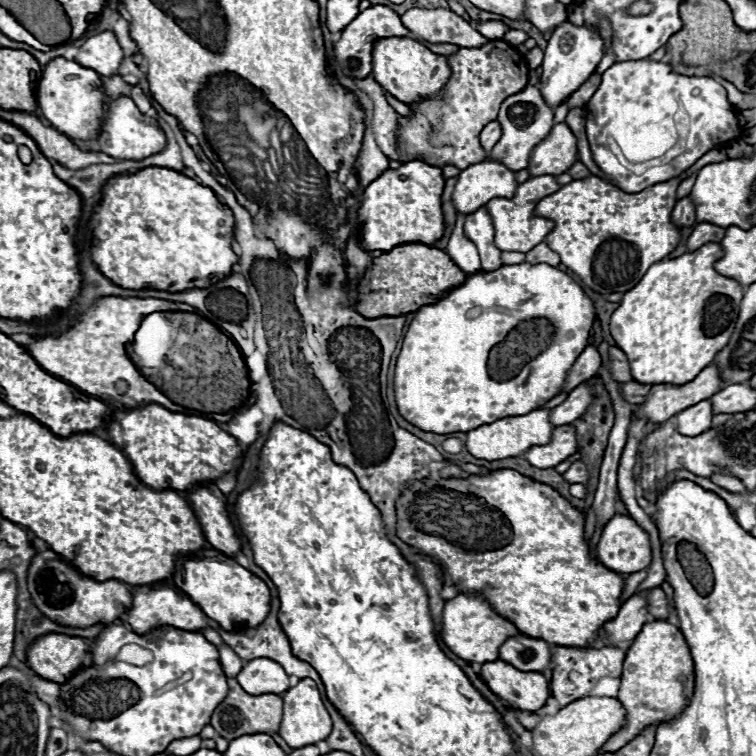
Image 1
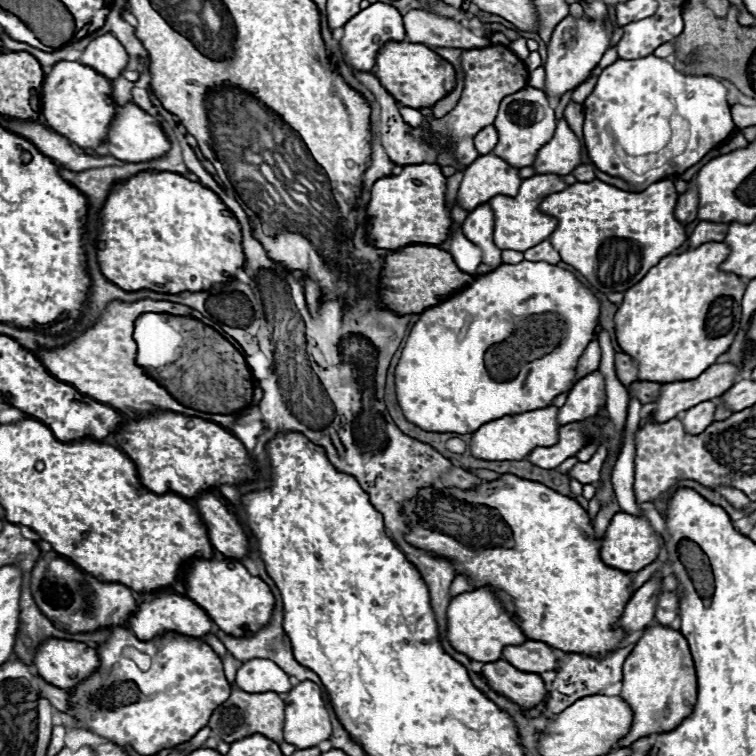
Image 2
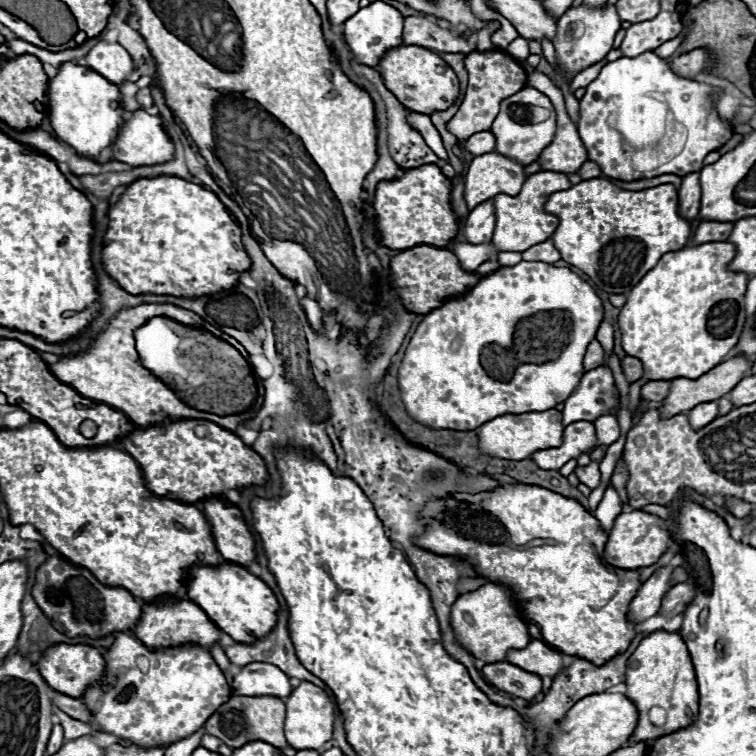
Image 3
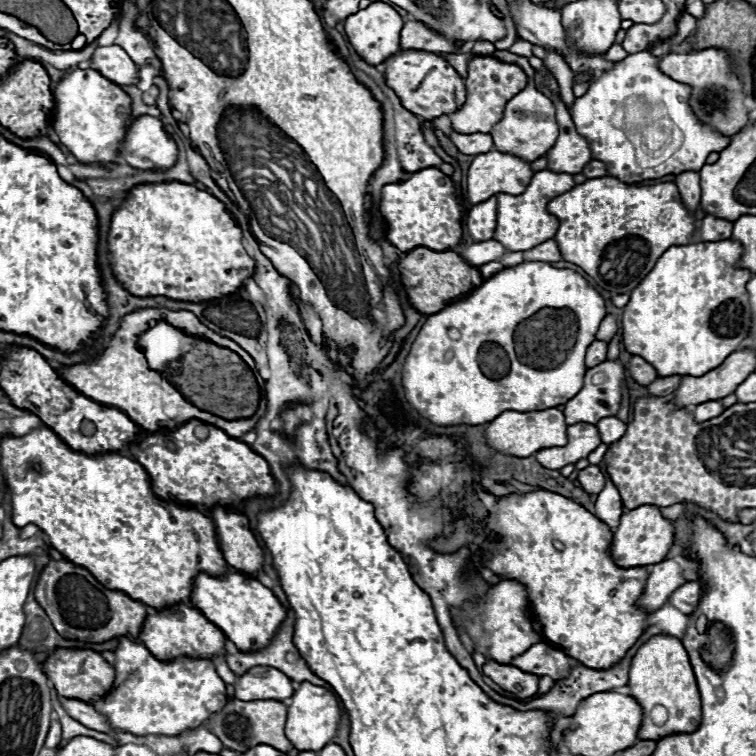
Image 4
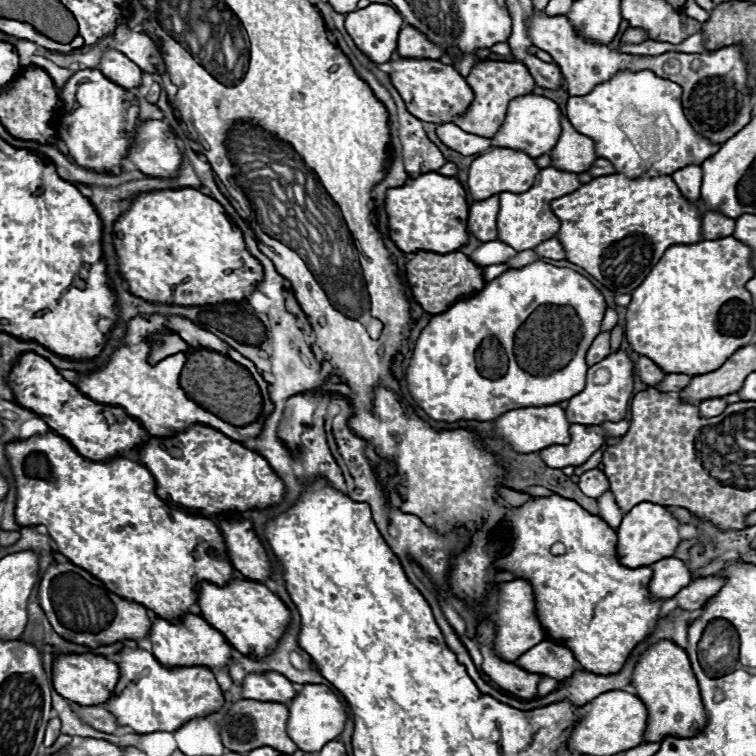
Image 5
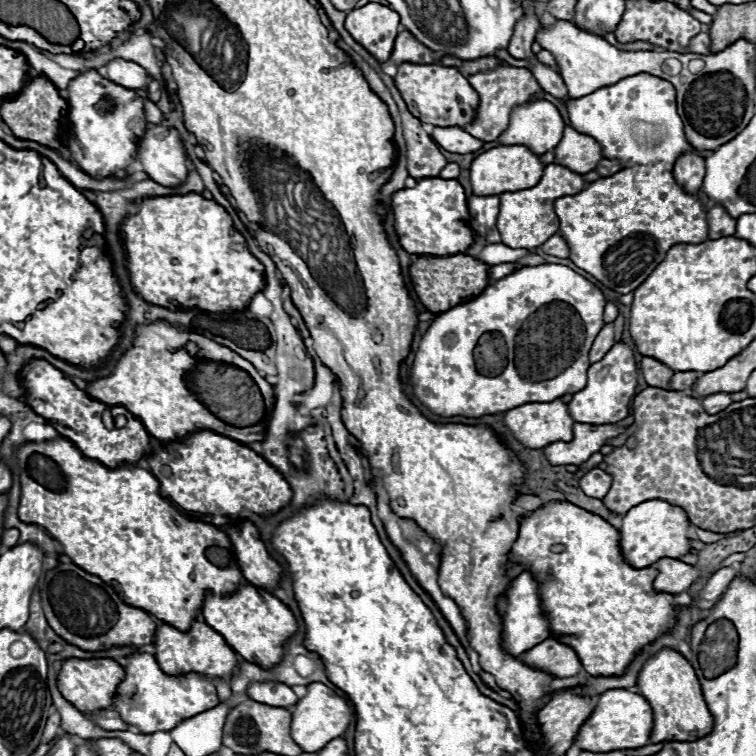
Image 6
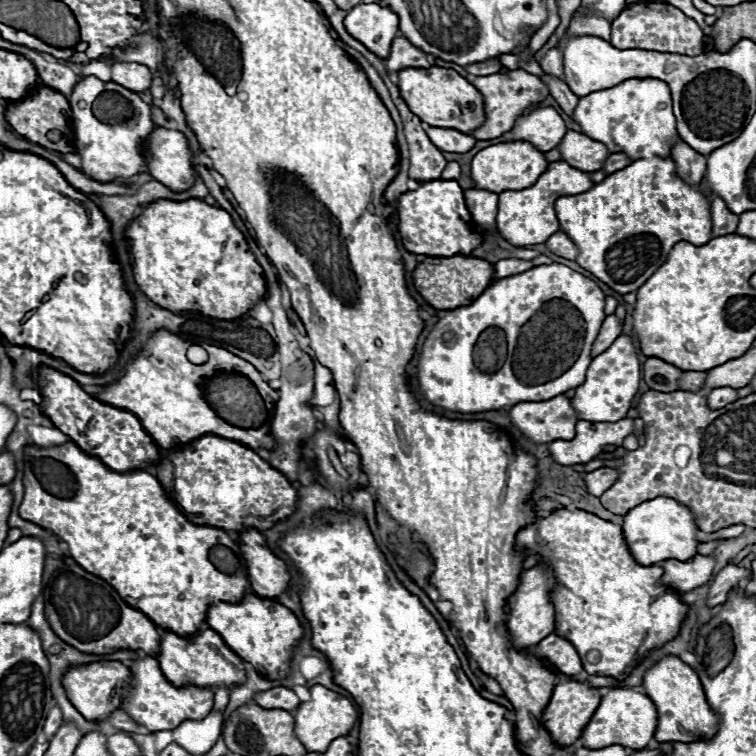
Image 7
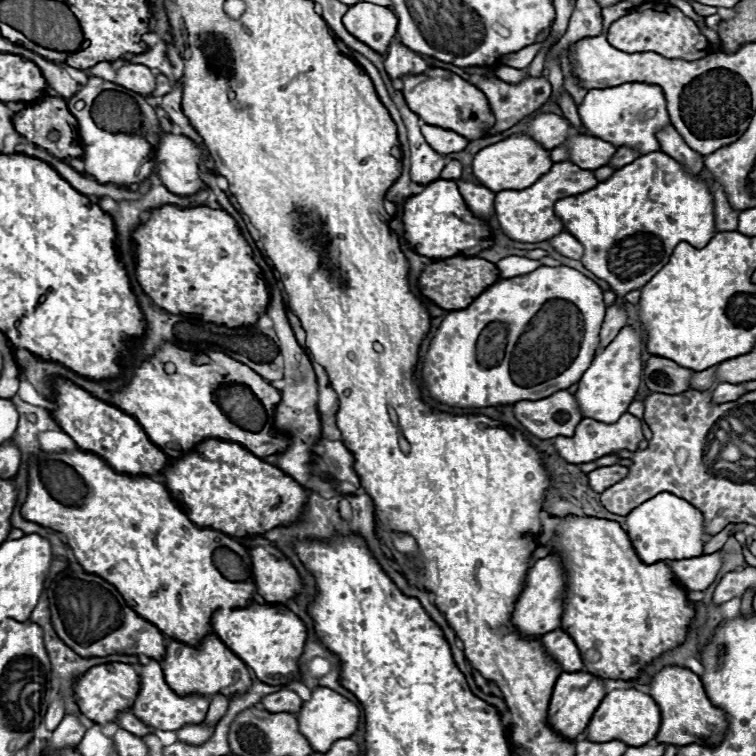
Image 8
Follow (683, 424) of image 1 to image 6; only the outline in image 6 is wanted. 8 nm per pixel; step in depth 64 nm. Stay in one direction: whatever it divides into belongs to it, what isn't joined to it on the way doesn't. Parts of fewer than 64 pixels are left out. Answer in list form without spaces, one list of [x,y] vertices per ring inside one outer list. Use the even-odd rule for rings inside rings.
[[[716,392],[716,394],[706,396],[702,404],[706,412],[722,412],[728,404],[732,404],[732,398],[730,398],[730,392]]]

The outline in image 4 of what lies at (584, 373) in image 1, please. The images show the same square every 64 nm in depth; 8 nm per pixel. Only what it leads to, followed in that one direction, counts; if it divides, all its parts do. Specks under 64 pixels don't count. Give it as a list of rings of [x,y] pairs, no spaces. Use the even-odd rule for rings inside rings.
[[[594,340],[590,346],[588,346],[588,352],[586,352],[586,366],[592,368],[600,362],[606,360],[606,350],[608,350],[608,344],[602,342],[602,340]]]

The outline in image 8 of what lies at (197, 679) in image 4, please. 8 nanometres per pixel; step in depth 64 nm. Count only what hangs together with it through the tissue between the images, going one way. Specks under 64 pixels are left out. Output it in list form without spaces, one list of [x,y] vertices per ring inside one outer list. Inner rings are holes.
[[[150,660],[148,664],[142,664],[140,668],[140,678],[142,678],[142,688],[138,692],[138,698],[134,702],[134,706],[130,708],[132,714],[136,714],[136,718],[140,718],[144,724],[156,728],[156,730],[180,730],[186,724],[200,724],[208,712],[208,704],[210,698],[206,696],[178,696],[176,692],[172,692],[172,688],[166,684],[162,668],[156,660]]]

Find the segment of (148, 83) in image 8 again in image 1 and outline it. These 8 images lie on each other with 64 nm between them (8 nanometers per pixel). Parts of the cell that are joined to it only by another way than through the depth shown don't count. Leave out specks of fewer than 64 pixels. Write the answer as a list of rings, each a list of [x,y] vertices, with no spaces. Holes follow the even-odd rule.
[[[110,30],[88,38],[86,44],[80,46],[80,52],[76,56],[76,62],[100,72],[102,76],[114,76],[122,60],[124,52]]]

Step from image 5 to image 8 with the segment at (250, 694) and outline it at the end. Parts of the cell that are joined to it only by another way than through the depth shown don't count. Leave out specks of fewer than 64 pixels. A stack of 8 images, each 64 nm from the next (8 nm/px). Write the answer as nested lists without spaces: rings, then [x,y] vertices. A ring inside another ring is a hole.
[[[280,690],[274,692],[272,696],[264,696],[262,700],[264,708],[268,712],[288,712],[288,714],[298,714],[302,708],[302,700],[296,692],[292,690]]]

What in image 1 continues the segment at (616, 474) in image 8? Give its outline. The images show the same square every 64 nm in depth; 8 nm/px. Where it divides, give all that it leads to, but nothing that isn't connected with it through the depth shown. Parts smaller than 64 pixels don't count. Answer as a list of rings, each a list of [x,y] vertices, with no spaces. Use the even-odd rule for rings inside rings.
[[[576,460],[566,472],[564,472],[564,478],[574,484],[574,482],[580,482],[580,484],[586,484],[590,480],[590,470],[588,466],[582,462],[582,460]]]

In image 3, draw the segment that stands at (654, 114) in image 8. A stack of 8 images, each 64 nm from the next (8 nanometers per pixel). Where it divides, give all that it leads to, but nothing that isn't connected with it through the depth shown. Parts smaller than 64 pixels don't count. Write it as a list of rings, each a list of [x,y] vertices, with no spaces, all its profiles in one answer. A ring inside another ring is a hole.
[[[644,52],[644,54],[640,54],[640,56],[634,56],[634,58],[620,58],[620,60],[614,60],[614,62],[608,62],[602,70],[600,70],[600,74],[598,74],[598,78],[594,80],[594,82],[590,82],[588,86],[586,86],[586,94],[580,98],[580,118],[578,118],[578,132],[580,132],[580,138],[584,140],[584,144],[586,144],[586,150],[588,150],[588,158],[590,160],[596,160],[596,164],[600,164],[600,168],[602,168],[602,172],[606,174],[606,176],[610,176],[610,178],[616,178],[616,180],[624,180],[624,182],[634,182],[634,180],[640,180],[640,178],[656,178],[656,176],[662,176],[662,174],[676,174],[676,176],[684,176],[684,174],[688,174],[688,172],[698,172],[700,168],[702,168],[702,162],[704,162],[704,158],[706,158],[706,154],[710,154],[712,150],[716,150],[716,148],[720,148],[720,146],[724,146],[726,144],[726,140],[730,140],[730,136],[732,136],[732,132],[728,132],[728,126],[716,116],[716,112],[712,112],[712,96],[716,94],[716,88],[710,88],[710,84],[702,84],[702,82],[694,82],[694,80],[686,80],[686,78],[678,78],[670,68],[668,68],[668,64],[666,64],[666,60],[662,60],[660,56],[656,56],[654,52]],[[620,108],[628,108],[628,112],[668,112],[668,116],[666,116],[666,128],[664,128],[664,134],[660,136],[660,140],[656,142],[656,144],[652,144],[652,146],[642,146],[642,148],[632,148],[626,140],[624,140],[624,136],[620,134]],[[672,126],[684,126],[684,130],[686,130],[686,146],[684,146],[684,150],[678,154],[678,156],[674,156],[670,162],[666,162],[666,164],[662,164],[662,166],[656,166],[656,168],[652,168],[652,172],[645,172],[649,170],[638,170],[638,168],[634,168],[634,152],[640,152],[640,150],[648,150],[648,148],[654,148],[654,146],[658,146],[658,144],[662,144],[664,140],[666,140],[666,136],[670,136],[672,132]],[[622,160],[628,163],[628,165],[636,171],[639,172],[622,172]]]

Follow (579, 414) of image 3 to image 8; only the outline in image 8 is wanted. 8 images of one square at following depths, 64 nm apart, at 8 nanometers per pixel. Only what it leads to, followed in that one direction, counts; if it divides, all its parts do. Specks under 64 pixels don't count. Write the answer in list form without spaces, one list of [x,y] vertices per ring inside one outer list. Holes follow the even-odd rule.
[[[624,326],[618,332],[618,336],[594,358],[590,368],[582,374],[576,392],[584,416],[592,416],[594,420],[612,424],[612,420],[618,420],[628,410],[640,386],[642,342],[644,342],[644,334],[640,326]]]

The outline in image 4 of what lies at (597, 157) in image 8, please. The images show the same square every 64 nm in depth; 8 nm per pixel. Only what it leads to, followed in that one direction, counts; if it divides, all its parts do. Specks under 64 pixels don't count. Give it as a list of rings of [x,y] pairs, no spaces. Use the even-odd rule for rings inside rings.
[[[548,94],[548,96],[556,104],[556,118],[560,124],[560,136],[558,136],[556,144],[546,152],[548,168],[552,168],[554,172],[578,174],[592,160],[590,146],[588,146],[586,138],[576,132],[574,122],[572,122],[564,102],[554,94]]]

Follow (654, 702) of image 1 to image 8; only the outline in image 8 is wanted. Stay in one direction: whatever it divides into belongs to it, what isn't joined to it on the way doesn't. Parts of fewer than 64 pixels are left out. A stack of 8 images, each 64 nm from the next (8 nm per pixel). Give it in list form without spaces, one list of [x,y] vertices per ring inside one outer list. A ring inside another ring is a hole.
[[[668,666],[668,668],[662,668],[652,678],[650,686],[652,686],[650,696],[656,700],[656,704],[660,706],[660,712],[662,712],[662,724],[656,734],[656,740],[660,744],[716,746],[724,740],[724,736],[728,732],[726,712],[710,702],[700,678],[694,672],[690,672],[688,668]]]

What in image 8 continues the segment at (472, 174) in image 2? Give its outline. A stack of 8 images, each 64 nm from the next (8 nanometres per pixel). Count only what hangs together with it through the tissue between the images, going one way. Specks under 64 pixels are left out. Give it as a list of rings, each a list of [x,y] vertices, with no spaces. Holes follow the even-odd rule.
[[[512,134],[506,140],[482,148],[474,156],[472,170],[482,186],[490,188],[492,192],[500,192],[500,190],[520,190],[532,186],[540,176],[544,176],[544,172],[548,172],[548,168],[552,168],[552,164],[554,162],[550,160],[550,152],[540,142],[536,142],[526,134]]]

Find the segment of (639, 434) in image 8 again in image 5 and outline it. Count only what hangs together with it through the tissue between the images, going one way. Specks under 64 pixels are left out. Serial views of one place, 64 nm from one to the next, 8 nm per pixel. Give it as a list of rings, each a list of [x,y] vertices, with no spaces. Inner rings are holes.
[[[572,424],[570,426],[570,444],[554,444],[540,450],[542,460],[550,468],[564,468],[564,466],[580,466],[584,464],[606,440],[606,432],[602,426],[584,426]]]

